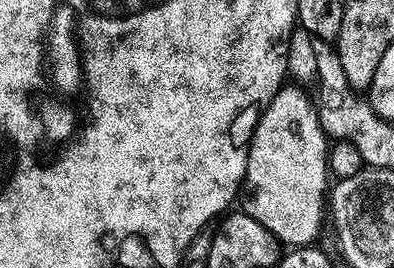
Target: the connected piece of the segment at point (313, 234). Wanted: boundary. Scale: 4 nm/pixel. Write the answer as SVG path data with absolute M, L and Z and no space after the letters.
M289 83L273 96L272 103L261 112L253 137L249 140L249 154L245 180L239 194L240 212L247 214L285 247L309 247L321 233L321 220L327 217L327 190L331 185L329 146L319 123L313 99L300 84Z

